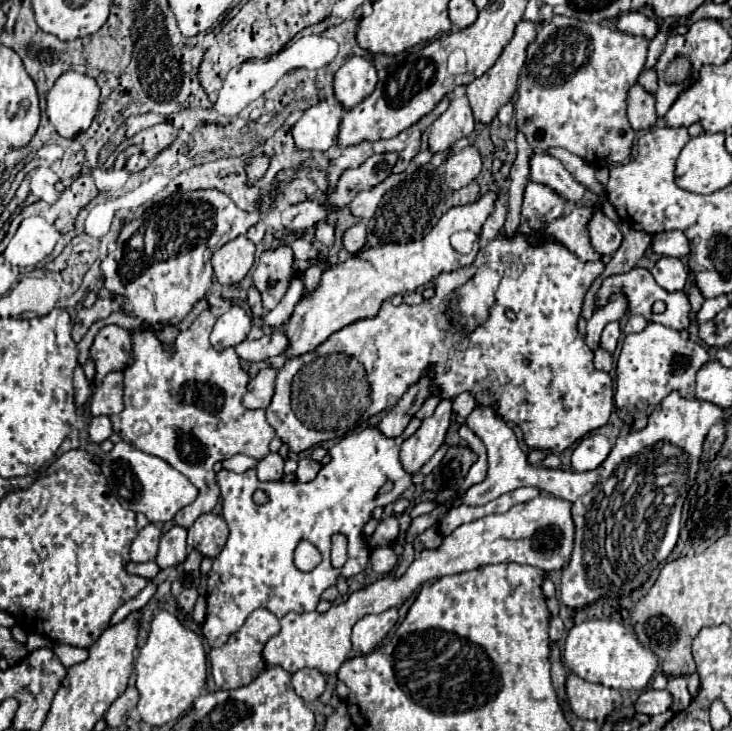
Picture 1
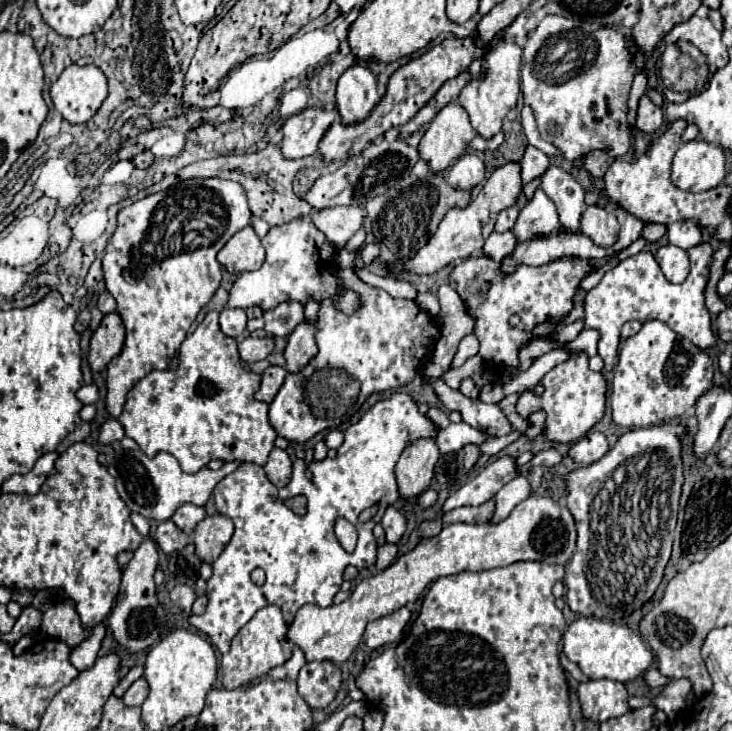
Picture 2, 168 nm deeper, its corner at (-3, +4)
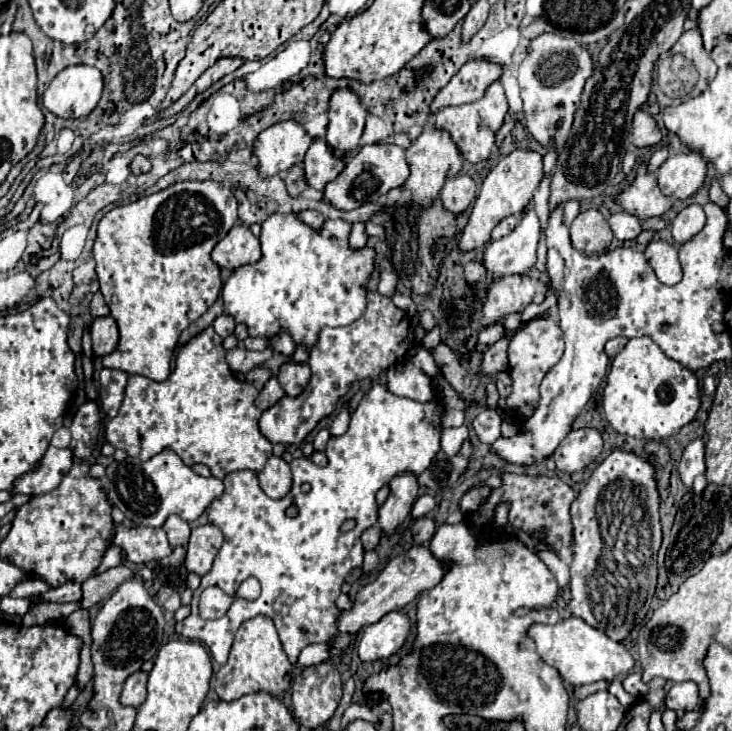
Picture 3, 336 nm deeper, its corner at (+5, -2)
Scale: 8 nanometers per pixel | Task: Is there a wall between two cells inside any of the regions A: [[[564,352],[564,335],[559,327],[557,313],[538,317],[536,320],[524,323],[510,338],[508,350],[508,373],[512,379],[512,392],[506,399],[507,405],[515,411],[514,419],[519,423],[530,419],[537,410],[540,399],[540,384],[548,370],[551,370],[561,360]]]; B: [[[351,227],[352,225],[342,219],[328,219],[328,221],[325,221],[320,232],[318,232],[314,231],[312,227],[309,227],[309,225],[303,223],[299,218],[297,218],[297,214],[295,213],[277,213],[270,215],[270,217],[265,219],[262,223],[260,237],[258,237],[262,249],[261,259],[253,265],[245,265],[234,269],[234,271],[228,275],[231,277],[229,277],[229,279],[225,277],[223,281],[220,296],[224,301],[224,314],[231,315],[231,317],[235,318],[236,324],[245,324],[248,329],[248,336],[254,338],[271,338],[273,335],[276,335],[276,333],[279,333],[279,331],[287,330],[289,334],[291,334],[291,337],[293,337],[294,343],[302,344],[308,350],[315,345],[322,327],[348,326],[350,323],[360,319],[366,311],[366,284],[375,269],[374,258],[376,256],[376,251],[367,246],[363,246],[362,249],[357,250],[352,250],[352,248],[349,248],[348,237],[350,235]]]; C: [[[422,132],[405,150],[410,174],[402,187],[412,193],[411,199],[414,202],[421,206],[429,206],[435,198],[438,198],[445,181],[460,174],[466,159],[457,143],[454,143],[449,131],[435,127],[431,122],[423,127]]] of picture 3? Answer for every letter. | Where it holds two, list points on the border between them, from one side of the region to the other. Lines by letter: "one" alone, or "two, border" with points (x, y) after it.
A: one
B: one
C: one

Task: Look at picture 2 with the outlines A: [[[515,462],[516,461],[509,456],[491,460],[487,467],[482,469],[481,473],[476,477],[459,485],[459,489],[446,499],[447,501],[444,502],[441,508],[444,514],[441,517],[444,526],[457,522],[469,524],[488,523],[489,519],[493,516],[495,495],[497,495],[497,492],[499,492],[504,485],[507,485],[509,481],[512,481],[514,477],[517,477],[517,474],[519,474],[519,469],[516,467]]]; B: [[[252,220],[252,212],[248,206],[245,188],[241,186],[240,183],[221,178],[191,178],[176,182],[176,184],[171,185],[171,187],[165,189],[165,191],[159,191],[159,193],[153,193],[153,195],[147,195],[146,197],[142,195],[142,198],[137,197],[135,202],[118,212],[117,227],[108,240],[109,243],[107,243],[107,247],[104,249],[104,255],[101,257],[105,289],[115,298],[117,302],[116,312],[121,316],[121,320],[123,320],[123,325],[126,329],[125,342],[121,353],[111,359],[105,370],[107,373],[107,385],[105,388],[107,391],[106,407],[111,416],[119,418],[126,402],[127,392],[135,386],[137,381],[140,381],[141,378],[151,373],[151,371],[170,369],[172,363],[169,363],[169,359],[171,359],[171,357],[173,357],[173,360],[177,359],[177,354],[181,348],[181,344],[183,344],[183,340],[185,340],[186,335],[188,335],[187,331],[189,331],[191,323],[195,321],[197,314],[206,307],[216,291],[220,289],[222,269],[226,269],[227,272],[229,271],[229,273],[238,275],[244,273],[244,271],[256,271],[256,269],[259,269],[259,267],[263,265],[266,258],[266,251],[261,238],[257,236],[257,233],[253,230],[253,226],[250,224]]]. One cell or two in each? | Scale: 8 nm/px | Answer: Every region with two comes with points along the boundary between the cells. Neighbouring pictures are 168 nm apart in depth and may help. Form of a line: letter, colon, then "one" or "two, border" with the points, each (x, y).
A: two, border (493, 500), (490, 499), (478, 505), (459, 506), (443, 513)
B: two, border (249, 224), (241, 228), (216, 254), (216, 259), (223, 268)

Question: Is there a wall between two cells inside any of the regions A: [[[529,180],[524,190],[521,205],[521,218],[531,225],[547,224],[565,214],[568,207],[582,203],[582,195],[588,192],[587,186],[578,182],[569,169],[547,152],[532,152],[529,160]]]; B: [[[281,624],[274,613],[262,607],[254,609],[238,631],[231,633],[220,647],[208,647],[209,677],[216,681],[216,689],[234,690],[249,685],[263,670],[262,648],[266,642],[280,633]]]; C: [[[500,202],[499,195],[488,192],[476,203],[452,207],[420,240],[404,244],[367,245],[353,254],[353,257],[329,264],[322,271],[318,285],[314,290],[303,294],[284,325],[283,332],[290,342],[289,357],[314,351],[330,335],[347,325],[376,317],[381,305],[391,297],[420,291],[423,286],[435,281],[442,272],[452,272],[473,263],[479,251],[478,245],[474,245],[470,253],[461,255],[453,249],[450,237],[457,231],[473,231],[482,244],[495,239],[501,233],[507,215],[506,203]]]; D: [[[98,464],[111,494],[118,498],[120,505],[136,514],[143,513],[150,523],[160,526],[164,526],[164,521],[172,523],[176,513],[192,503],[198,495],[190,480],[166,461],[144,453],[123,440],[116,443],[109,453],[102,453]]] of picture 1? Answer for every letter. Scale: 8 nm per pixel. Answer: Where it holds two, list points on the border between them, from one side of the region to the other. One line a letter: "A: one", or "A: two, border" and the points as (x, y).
A: two, border (529, 180), (549, 185), (570, 204)
B: one
C: two, border (498, 197), (493, 202), (493, 209), (481, 225), (479, 235)
D: one

